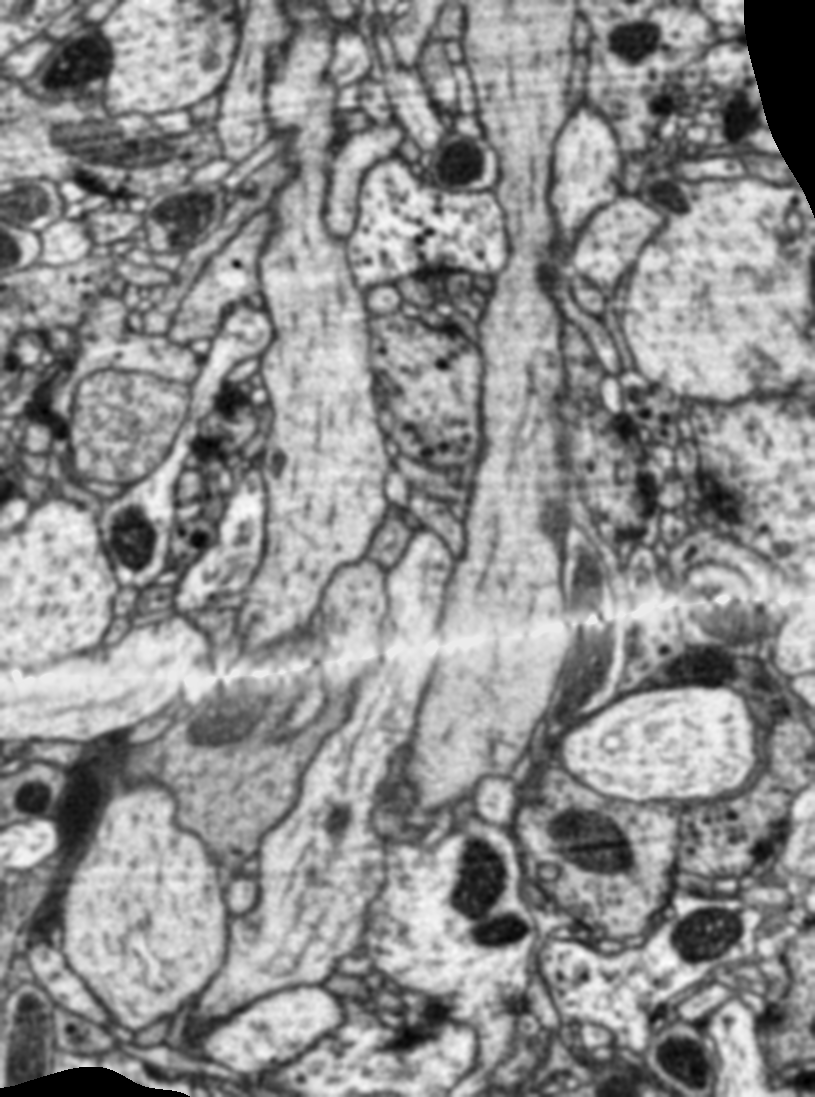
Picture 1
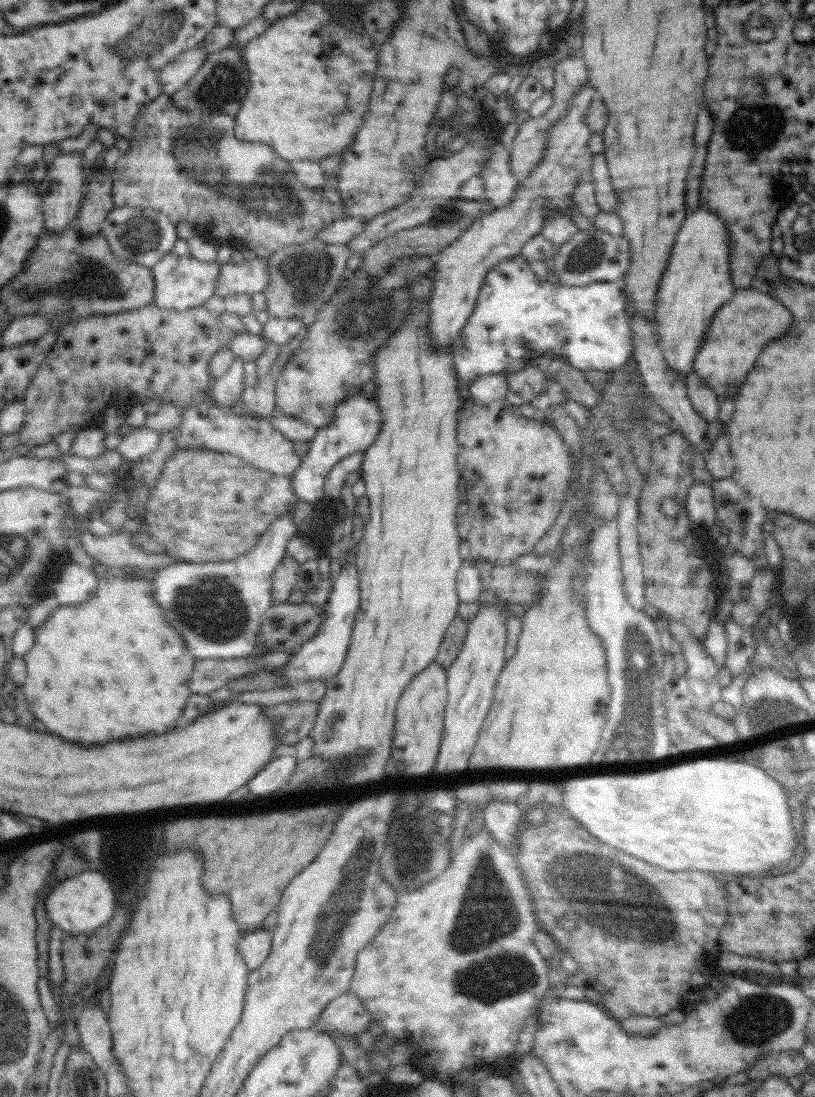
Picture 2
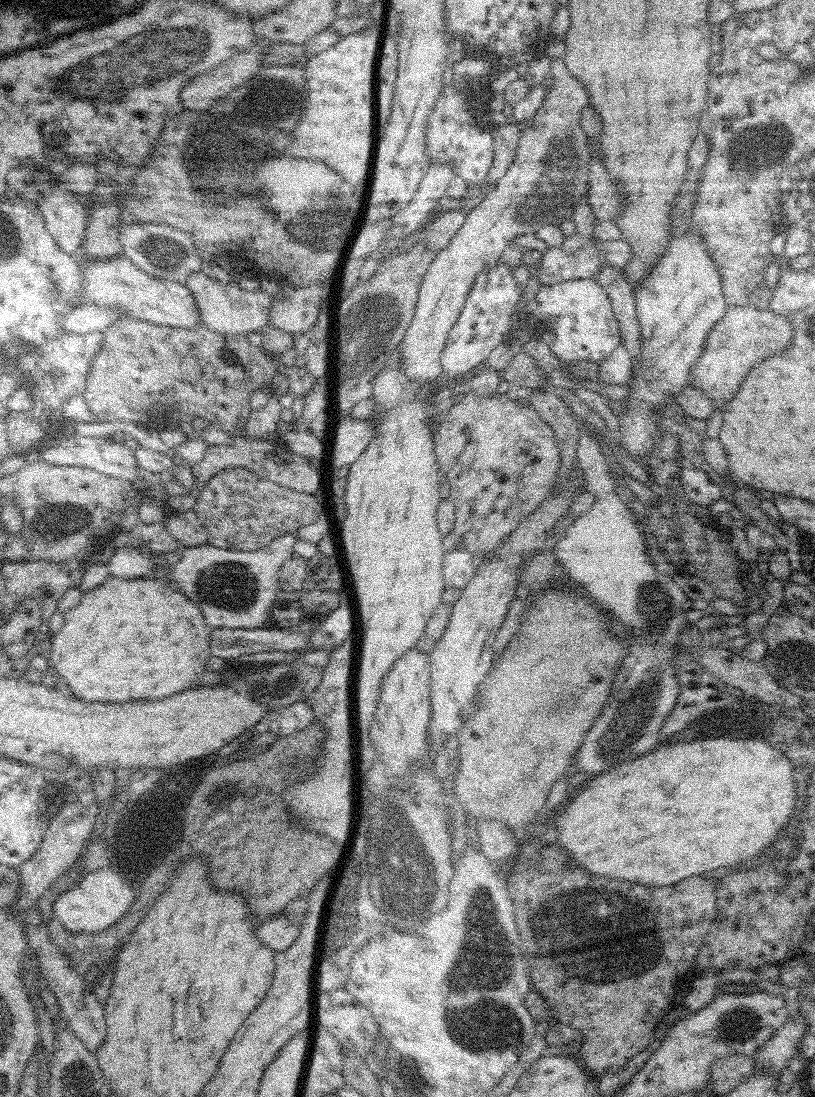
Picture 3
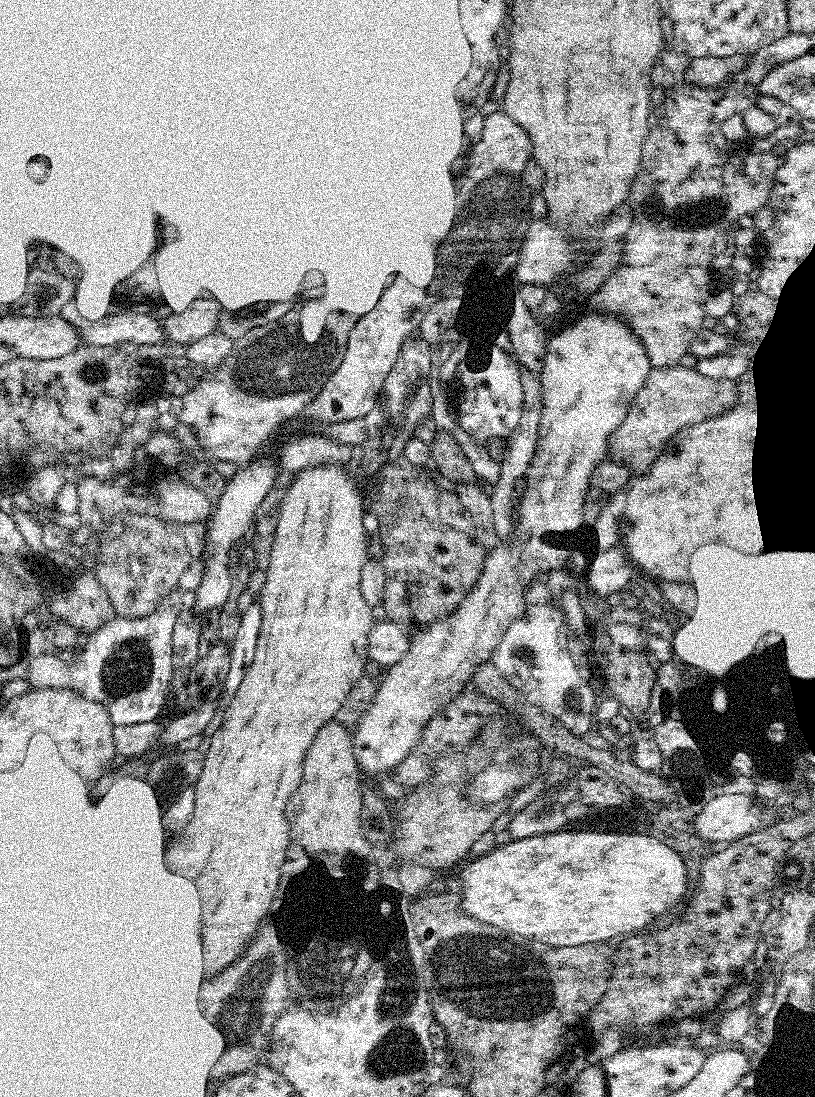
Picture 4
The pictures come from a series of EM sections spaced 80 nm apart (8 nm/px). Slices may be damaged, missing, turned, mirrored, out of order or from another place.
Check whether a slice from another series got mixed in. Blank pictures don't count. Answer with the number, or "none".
none

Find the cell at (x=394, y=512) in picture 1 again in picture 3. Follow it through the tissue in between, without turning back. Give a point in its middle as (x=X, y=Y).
(x=440, y=618)

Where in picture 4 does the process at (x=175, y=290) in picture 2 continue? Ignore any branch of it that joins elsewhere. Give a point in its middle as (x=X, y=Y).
(x=100, y=329)

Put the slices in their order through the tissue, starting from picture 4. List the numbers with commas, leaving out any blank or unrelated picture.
4, 3, 2, 1

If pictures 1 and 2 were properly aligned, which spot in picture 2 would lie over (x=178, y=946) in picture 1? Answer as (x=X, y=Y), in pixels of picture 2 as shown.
(x=204, y=1010)

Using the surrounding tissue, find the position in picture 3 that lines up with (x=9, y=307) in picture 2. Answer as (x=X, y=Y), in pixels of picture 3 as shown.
(x=40, y=303)

